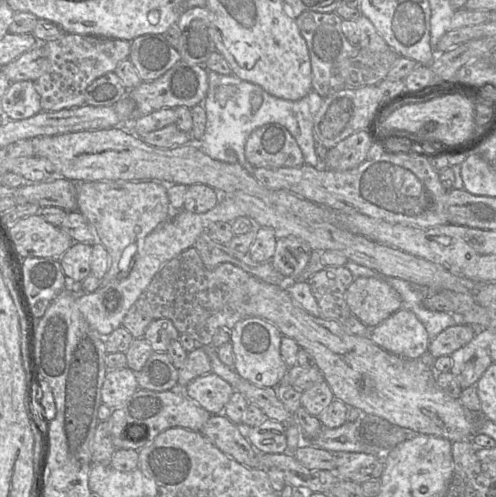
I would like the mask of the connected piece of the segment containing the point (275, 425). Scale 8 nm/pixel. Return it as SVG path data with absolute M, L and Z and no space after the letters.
M266 419L260 425L244 428L252 446L261 453L279 454L287 450L285 424Z

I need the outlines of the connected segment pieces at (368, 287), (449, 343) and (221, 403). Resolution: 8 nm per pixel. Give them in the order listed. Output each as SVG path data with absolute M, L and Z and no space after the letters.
M380 277L355 278L345 297L352 314L369 329L402 308L398 292Z
M458 321L456 325L446 328L432 339L427 352L435 359L443 355L451 355L470 342L478 330Z
M210 372L193 379L186 387L189 398L211 415L222 414L235 389Z

